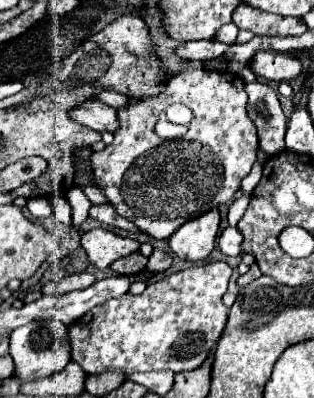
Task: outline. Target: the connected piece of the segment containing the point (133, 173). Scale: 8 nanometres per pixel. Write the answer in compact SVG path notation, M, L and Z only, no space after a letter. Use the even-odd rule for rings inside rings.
M187 70L175 74L163 88L161 94L153 98L143 98L127 104L117 110L119 130L115 132L115 140L111 146L105 146L101 152L93 152L91 166L95 174L95 184L111 202L115 212L127 220L131 220L141 232L149 234L157 240L167 240L181 224L191 218L197 218L221 204L233 200L239 190L241 180L251 172L253 162L257 160L257 130L255 124L247 116L247 94L245 82L239 74L233 72L217 72L217 70ZM171 104L185 104L193 112L193 120L185 136L163 142L155 134L155 124L159 116Z

